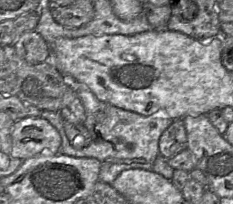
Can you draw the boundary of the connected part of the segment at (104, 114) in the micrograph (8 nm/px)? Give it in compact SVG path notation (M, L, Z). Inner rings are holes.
M63 75L66 84L81 99L85 108L86 118L83 125L90 133L90 143L82 148L74 148L70 143L63 126L64 119L59 112L41 112L41 117L49 121L60 134L60 153L72 157L93 157L101 162L99 181L111 184L117 176L128 169L145 169L152 171L153 164L159 153L159 140L162 133L174 121L165 116L144 116L136 112L121 109L99 100L89 88L70 76Z

